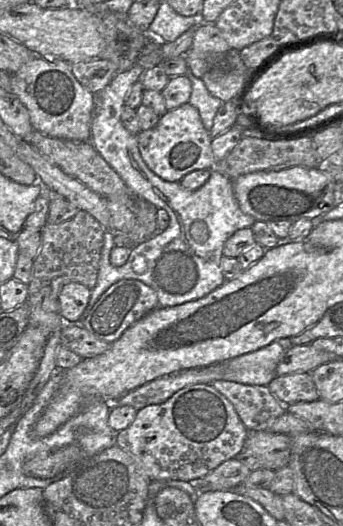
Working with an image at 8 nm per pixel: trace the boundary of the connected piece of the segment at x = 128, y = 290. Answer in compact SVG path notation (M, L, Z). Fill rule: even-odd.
M121 280L111 285L98 298L88 315L79 324L97 339L111 344L135 322L158 307L158 296L151 287L139 280Z

